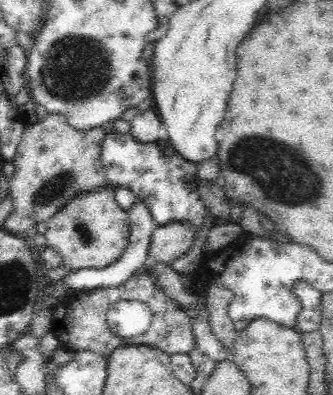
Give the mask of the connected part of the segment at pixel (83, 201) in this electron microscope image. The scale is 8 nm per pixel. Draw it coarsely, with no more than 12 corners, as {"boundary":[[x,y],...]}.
{"boundary":[[115,191],[69,201],[47,221],[67,267],[105,269],[129,245]]}

